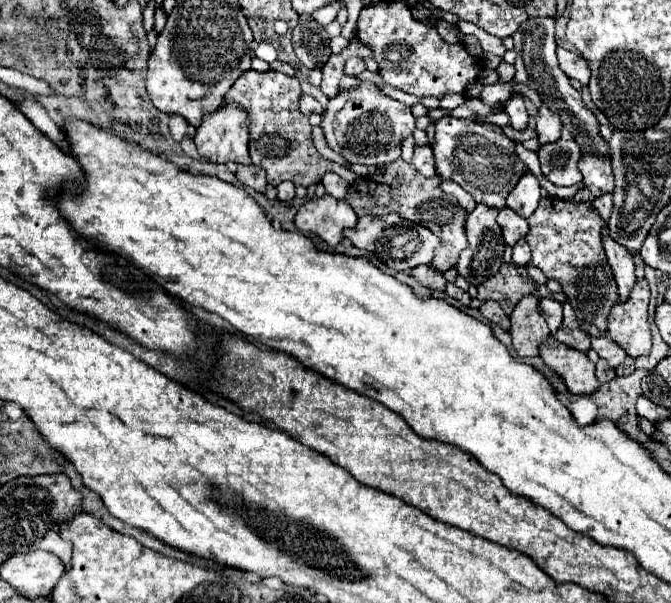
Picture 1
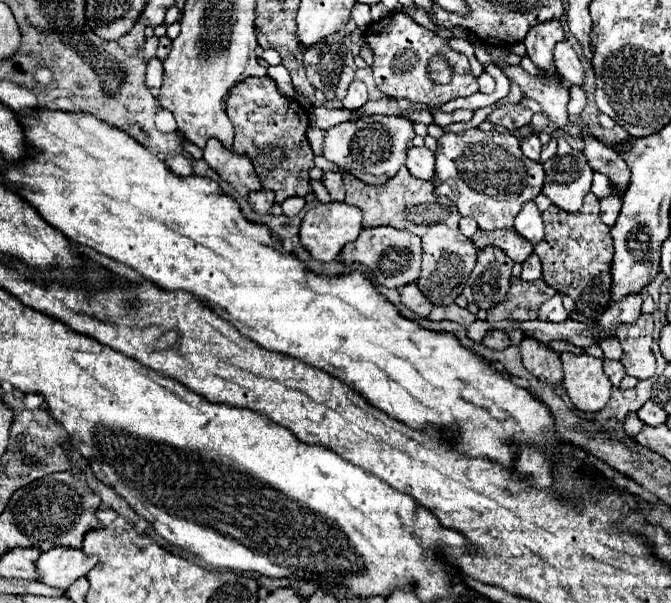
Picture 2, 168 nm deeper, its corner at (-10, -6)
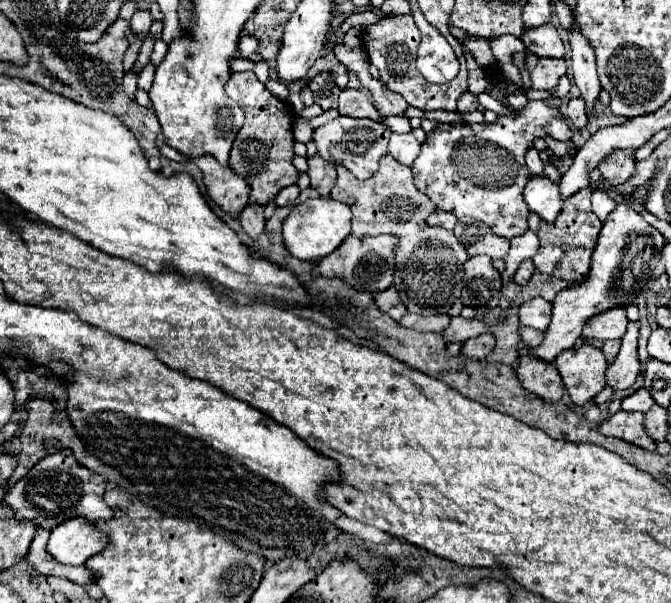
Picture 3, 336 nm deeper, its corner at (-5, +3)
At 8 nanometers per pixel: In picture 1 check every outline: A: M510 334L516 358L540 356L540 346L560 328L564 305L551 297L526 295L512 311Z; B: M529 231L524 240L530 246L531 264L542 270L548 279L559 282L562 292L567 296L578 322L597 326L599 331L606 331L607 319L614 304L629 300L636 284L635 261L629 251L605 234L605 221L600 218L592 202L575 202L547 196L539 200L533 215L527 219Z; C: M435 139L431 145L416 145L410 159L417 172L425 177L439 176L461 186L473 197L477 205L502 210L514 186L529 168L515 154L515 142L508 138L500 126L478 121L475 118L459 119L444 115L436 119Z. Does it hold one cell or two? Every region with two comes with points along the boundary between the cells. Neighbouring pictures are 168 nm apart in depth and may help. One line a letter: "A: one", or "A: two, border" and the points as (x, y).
A: two, border (539, 298), (537, 300), (537, 307), (551, 333)
B: two, border (605, 234), (601, 238), (603, 251), (612, 271), (616, 286), (617, 302)
C: two, border (430, 145), (434, 158), (434, 170), (438, 175)

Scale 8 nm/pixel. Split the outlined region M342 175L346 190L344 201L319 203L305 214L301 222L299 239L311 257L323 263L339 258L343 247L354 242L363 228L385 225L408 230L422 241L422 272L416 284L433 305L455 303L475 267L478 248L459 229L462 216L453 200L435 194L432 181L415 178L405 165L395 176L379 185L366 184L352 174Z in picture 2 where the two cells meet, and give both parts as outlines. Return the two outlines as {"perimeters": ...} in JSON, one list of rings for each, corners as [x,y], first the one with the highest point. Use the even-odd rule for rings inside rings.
{"perimeters":[[[[405,165],[395,176],[379,185],[366,184],[352,174],[342,175],[346,190],[344,202],[360,209],[363,228],[393,226],[419,236],[423,262],[420,279],[416,284],[433,305],[455,303],[455,298],[463,293],[468,276],[475,267],[478,248],[459,229],[462,216],[453,200],[435,194],[435,184],[432,181],[415,178]]],[[[331,201],[314,206],[305,214],[299,229],[299,239],[301,244],[309,250],[311,257],[318,262],[331,262],[339,258],[343,247],[354,242],[363,229],[362,213],[359,208],[350,206],[346,202]]]]}

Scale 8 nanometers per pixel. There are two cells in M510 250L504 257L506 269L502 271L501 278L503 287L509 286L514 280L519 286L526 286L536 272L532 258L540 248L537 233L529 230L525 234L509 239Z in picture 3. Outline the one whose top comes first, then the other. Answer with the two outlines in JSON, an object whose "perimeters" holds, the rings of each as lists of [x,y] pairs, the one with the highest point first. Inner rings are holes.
{"perimeters":[[[[531,230],[526,231],[523,235],[516,236],[516,238],[509,239],[509,242],[510,250],[504,257],[506,269],[501,274],[503,287],[509,286],[509,283],[513,281],[519,264],[525,259],[533,258],[540,248],[539,237],[537,237],[537,233]]],[[[532,258],[525,259],[516,270],[514,282],[519,286],[526,286],[531,281],[533,273],[536,272]]]]}

